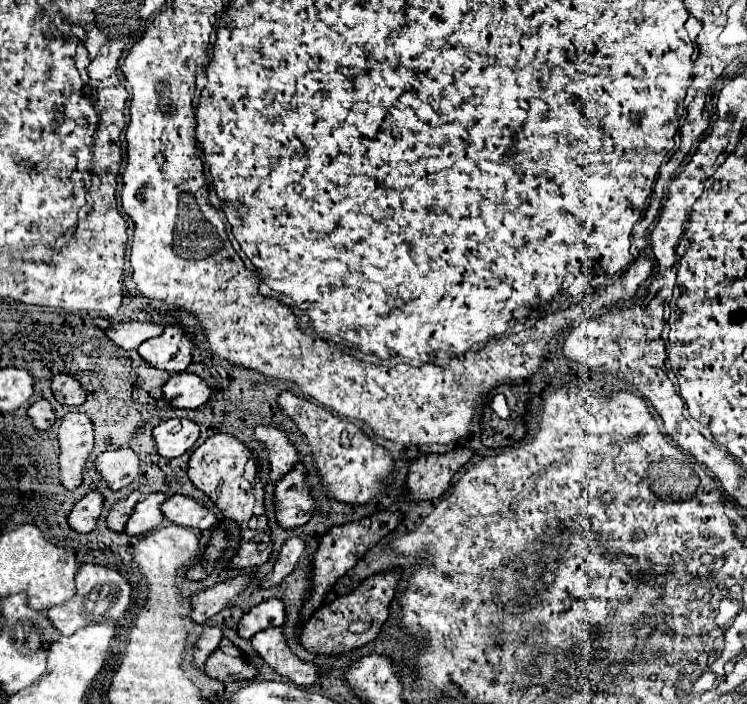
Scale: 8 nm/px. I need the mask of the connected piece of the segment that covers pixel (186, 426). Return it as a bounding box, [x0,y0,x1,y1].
[154,419,200,457]

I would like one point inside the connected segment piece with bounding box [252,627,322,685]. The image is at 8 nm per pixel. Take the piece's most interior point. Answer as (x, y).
(271, 644)

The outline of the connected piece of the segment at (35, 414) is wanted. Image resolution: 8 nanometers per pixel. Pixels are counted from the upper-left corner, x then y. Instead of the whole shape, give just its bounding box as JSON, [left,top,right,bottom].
[28,399,56,431]

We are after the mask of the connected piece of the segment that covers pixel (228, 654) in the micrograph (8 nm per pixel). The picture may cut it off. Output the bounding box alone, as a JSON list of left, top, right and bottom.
[204,643,258,681]

